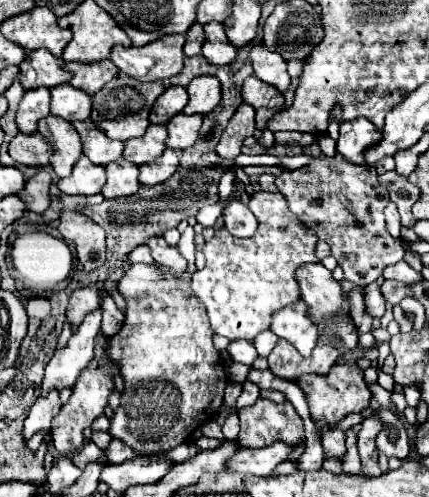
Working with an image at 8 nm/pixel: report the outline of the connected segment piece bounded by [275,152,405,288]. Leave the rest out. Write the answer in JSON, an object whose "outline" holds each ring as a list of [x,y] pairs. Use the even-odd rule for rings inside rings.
{"outline":[[[339,152],[335,156],[321,154],[303,168],[283,170],[275,184],[297,218],[331,246],[331,254],[343,268],[345,278],[357,288],[369,286],[381,276],[385,266],[405,256],[401,240],[389,236],[385,228],[383,208],[389,204],[389,194],[367,166],[353,164]]]}

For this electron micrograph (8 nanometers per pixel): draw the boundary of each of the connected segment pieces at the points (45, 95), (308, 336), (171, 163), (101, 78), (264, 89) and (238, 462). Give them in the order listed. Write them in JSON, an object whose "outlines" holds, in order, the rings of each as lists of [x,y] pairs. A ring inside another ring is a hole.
{"outlines":[[[[49,88],[27,90],[19,102],[17,110],[17,128],[21,134],[33,134],[37,130],[37,122],[49,116]]],[[[303,300],[277,312],[273,316],[271,330],[279,338],[285,338],[287,342],[291,342],[301,352],[301,356],[311,356],[311,352],[317,344],[317,338],[319,338],[317,324],[313,320],[309,320]]],[[[167,148],[157,162],[153,162],[153,164],[141,164],[141,166],[139,166],[139,170],[141,170],[139,182],[141,182],[143,186],[157,186],[157,184],[169,180],[169,178],[175,174],[177,166],[179,166],[177,152]]],[[[101,60],[95,64],[75,64],[75,62],[65,62],[65,70],[73,74],[71,86],[87,92],[89,96],[95,96],[109,80],[113,80],[119,70],[111,60]]],[[[249,76],[249,78],[243,82],[241,94],[243,94],[243,100],[245,100],[247,104],[251,104],[251,106],[255,108],[255,112],[257,112],[257,118],[255,118],[255,120],[257,120],[257,128],[259,128],[259,130],[263,130],[263,128],[267,126],[267,122],[269,122],[269,120],[283,108],[283,104],[285,104],[283,94],[281,94],[277,88],[261,82],[257,76]]],[[[271,444],[261,450],[243,448],[229,460],[229,468],[233,468],[235,472],[243,472],[243,474],[269,476],[277,464],[289,458],[293,450],[295,448],[289,448],[287,444]]]]}

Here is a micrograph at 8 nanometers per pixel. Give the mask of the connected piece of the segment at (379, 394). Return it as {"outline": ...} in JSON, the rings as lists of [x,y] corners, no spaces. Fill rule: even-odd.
{"outline":[[[379,384],[373,386],[371,390],[379,402],[379,420],[381,420],[381,432],[377,434],[377,450],[387,456],[405,460],[409,454],[409,442],[403,422],[391,412],[391,404],[393,404],[391,392],[381,388]]]}

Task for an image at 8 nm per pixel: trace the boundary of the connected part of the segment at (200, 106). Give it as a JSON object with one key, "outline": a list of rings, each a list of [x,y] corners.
{"outline":[[[197,76],[187,86],[189,102],[183,114],[209,114],[221,102],[221,86],[215,76]]]}

